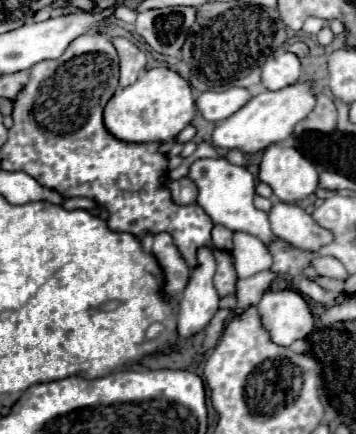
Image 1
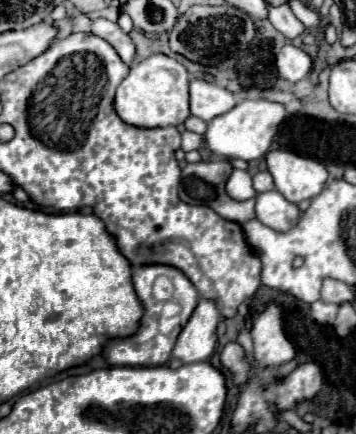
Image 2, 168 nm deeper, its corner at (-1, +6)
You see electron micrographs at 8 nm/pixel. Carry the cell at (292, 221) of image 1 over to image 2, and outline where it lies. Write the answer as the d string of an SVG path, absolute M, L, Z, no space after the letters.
M271 190L271 192L257 194L255 214L257 220L263 222L265 226L285 232L289 230L289 226L293 226L293 222L297 222L299 208L289 200L285 200L277 190Z

